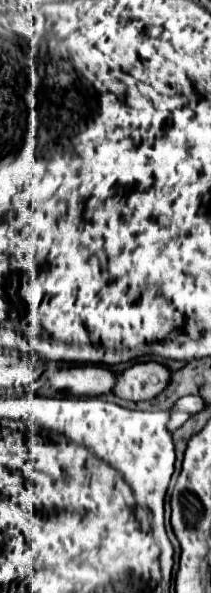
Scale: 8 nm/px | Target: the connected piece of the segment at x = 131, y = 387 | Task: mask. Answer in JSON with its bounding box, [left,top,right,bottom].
[113,363,169,401]

